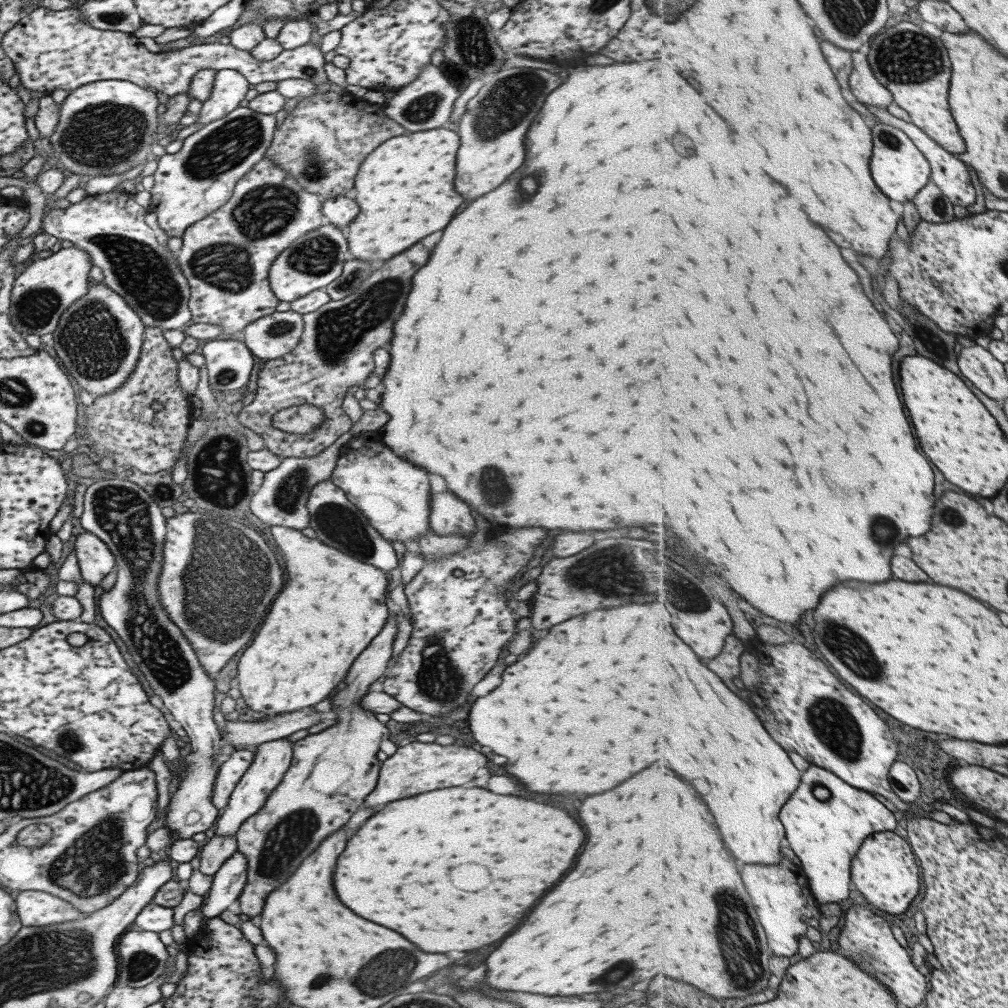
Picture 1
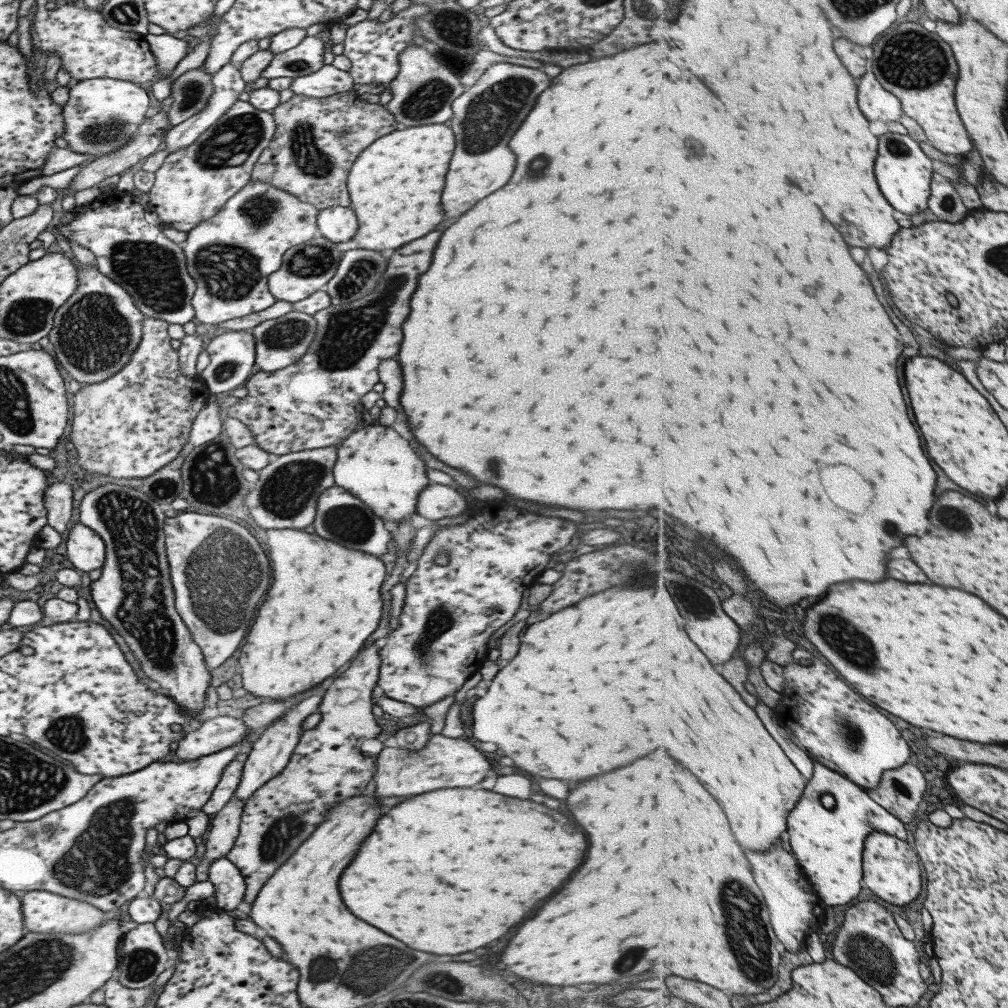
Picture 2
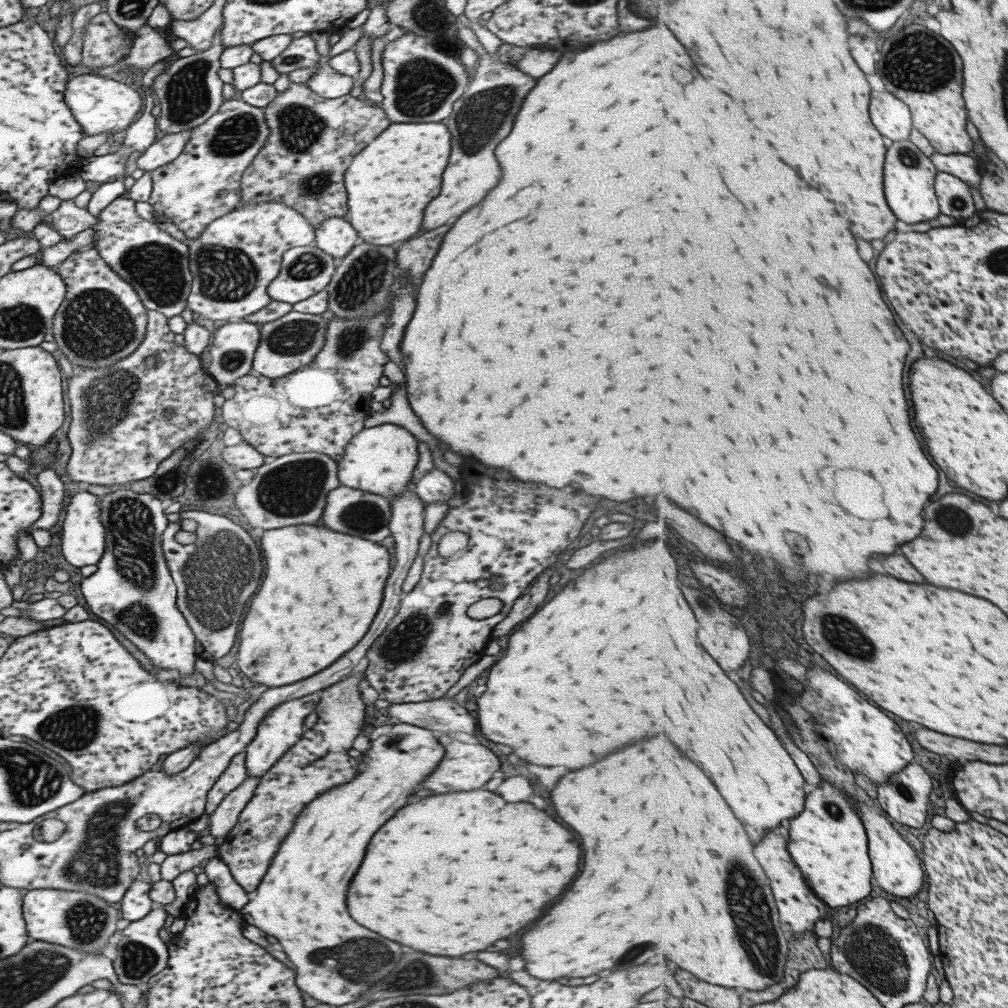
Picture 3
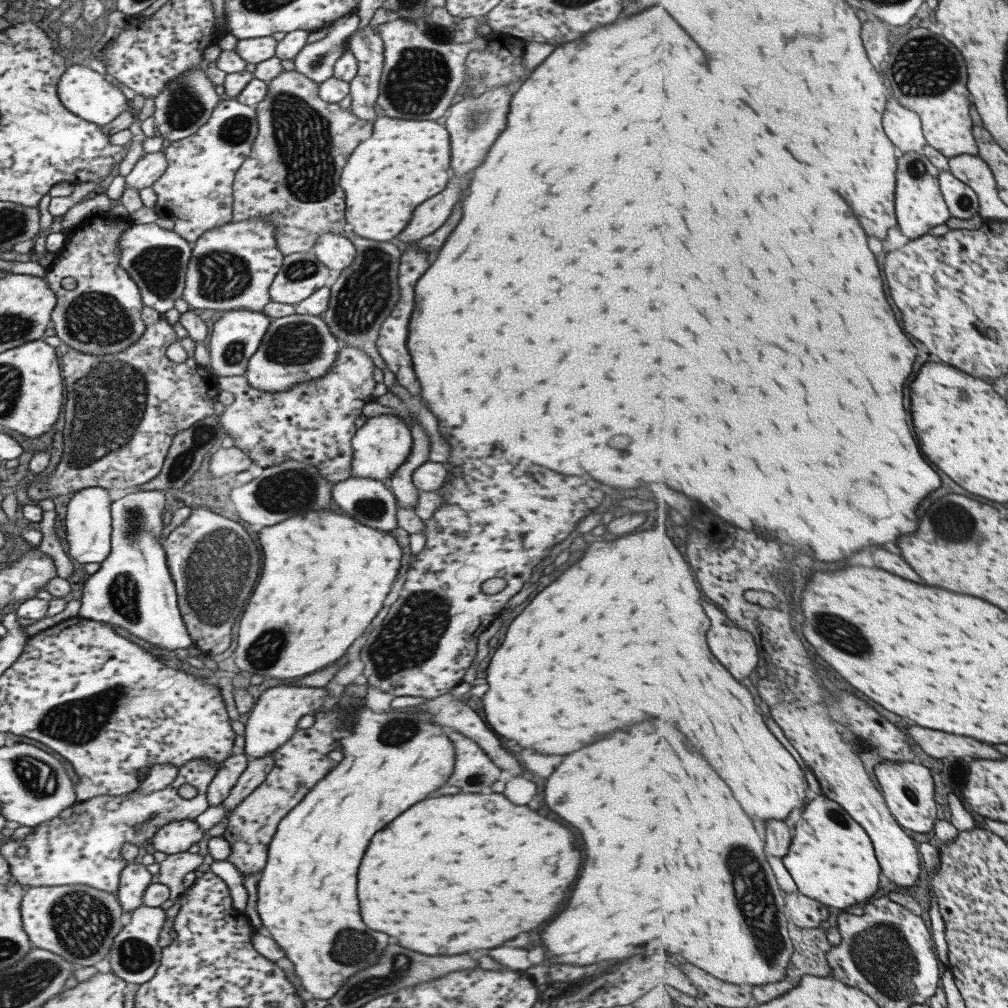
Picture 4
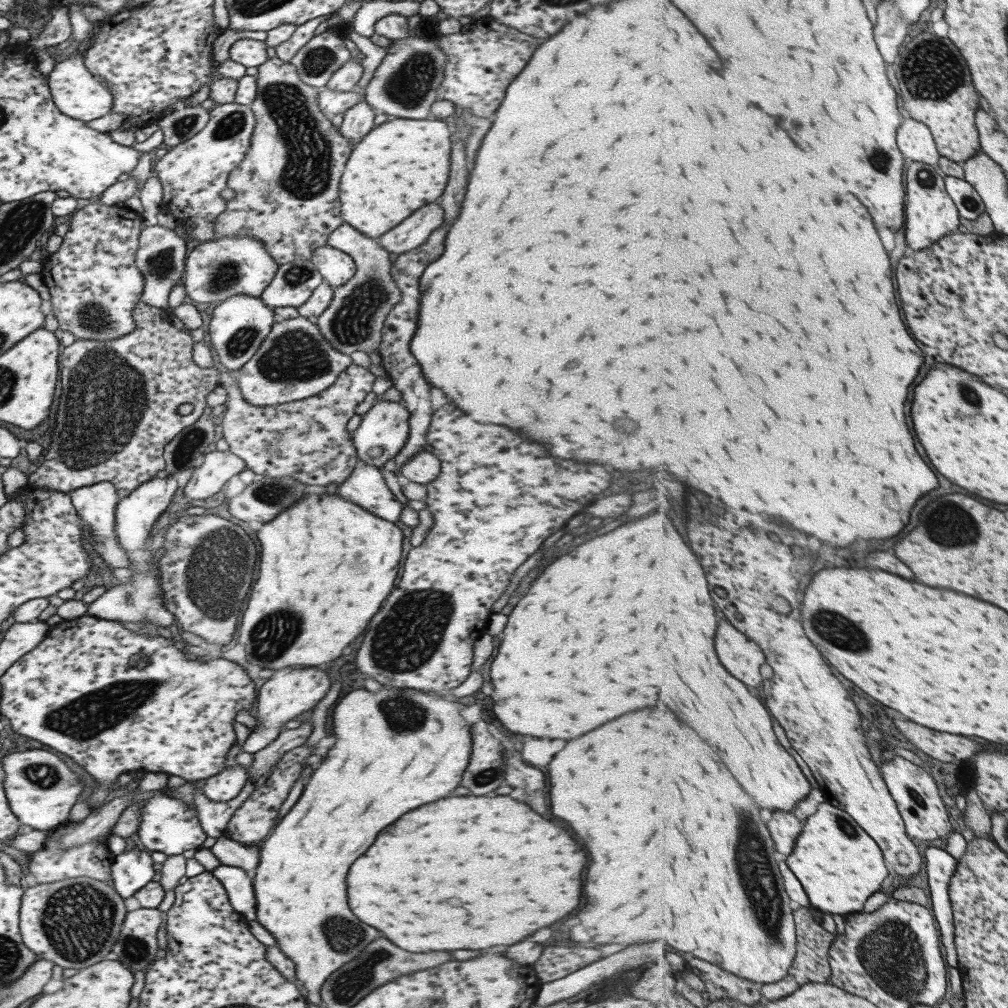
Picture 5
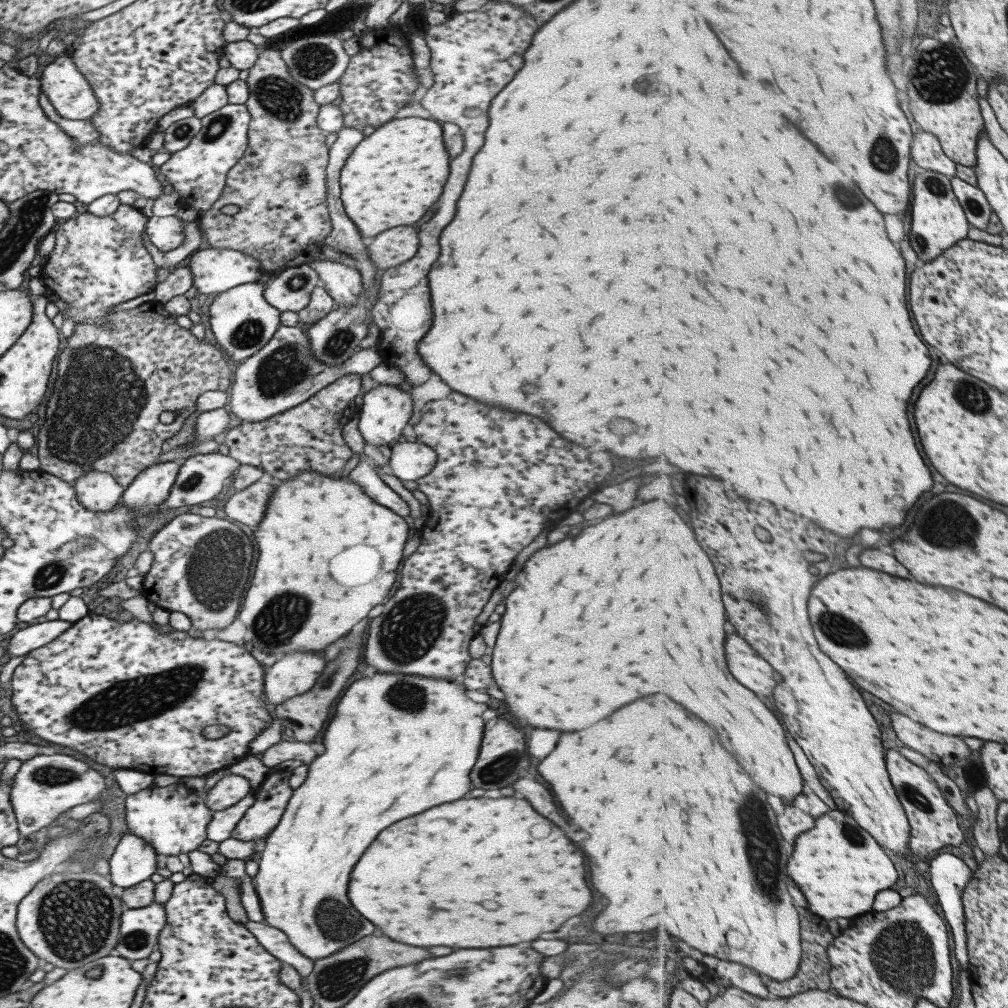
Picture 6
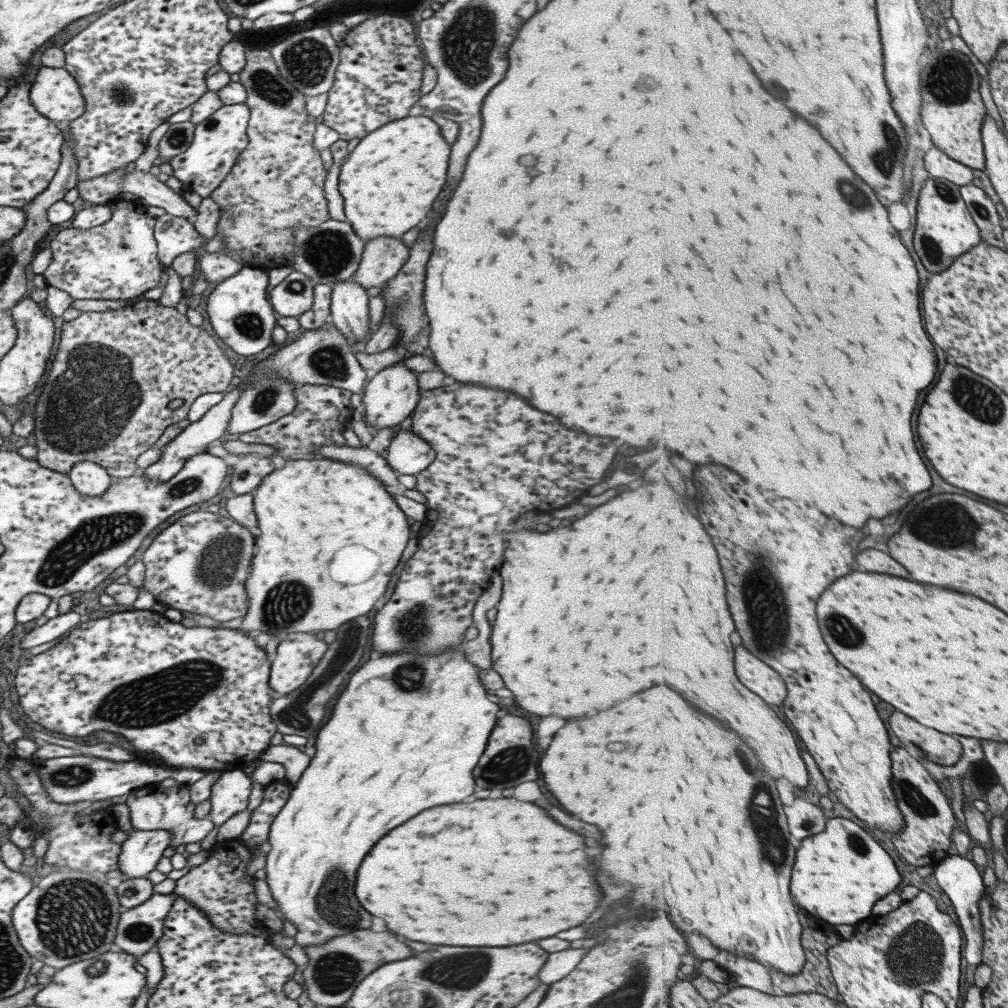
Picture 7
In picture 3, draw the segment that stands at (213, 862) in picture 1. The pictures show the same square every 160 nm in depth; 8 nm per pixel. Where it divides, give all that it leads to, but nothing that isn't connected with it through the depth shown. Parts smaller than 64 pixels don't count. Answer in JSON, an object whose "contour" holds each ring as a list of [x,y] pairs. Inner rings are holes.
{"contour":[[[247,775],[242,783],[226,794],[215,810],[209,815],[208,827],[209,836],[213,844],[222,843],[232,826],[237,822],[239,813],[252,797],[260,777]]]}

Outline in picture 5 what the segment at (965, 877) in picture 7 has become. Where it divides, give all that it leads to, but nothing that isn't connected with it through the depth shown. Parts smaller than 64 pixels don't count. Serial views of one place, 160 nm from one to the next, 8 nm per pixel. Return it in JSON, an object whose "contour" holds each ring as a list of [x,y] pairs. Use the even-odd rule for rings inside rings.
{"contour":[[[938,847],[927,848],[925,858],[932,908],[942,932],[946,959],[951,967],[958,967],[959,955],[956,947],[955,917],[949,888],[951,879],[957,871],[958,860],[953,858],[945,849],[942,850]]]}

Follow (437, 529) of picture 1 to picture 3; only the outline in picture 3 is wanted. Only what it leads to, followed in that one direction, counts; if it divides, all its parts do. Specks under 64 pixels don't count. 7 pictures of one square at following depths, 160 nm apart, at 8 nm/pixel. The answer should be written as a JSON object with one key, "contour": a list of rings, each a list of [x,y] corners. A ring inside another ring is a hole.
{"contour":[[[435,467],[429,472],[417,475],[413,492],[426,507],[431,503],[445,503],[453,496],[454,483],[447,474]]]}

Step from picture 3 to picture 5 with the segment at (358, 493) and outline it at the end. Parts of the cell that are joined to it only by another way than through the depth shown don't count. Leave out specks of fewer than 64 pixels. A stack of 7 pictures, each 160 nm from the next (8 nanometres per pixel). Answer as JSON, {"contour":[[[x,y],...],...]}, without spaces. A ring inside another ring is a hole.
{"contour":[[[357,460],[349,476],[338,484],[336,493],[363,510],[394,523],[402,505],[385,485],[377,467]]]}

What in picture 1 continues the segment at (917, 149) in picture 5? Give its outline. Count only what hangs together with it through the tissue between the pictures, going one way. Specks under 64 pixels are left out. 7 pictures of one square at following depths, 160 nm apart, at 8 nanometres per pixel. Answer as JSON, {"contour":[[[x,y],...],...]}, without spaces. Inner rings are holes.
{"contour":[[[855,52],[853,58],[855,58],[855,70],[851,74],[851,88],[855,96],[866,107],[888,108],[895,101],[894,94],[875,78],[867,62],[867,54]]]}

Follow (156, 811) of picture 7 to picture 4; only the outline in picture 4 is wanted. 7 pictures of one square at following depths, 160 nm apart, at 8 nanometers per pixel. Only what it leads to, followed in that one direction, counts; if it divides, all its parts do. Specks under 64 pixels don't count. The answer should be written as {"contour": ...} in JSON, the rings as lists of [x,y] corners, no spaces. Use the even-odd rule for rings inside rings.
{"contour":[[[185,819],[164,824],[153,833],[150,839],[153,850],[168,855],[185,852],[189,846],[201,840],[201,836],[203,831],[197,827],[195,821]]]}

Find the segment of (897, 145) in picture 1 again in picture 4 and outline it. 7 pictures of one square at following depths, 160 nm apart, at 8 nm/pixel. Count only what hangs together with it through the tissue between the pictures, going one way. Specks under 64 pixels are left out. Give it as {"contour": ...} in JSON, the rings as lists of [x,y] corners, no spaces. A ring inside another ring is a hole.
{"contour":[[[905,152],[899,160],[897,179],[899,182],[896,192],[896,213],[898,224],[902,234],[910,240],[917,240],[925,236],[935,226],[947,224],[951,220],[948,201],[940,185],[940,173],[938,169],[923,153]]]}

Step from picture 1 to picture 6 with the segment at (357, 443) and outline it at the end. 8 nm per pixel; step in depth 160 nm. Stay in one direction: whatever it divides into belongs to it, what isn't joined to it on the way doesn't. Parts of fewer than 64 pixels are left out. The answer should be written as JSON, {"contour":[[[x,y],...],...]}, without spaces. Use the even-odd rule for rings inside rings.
{"contour":[[[375,385],[371,388],[371,391],[362,394],[362,404],[357,407],[357,416],[355,418],[358,422],[358,431],[364,442],[377,447],[391,446],[393,443],[397,443],[401,430],[405,428],[405,425],[409,423],[415,414],[409,392],[403,392],[396,386],[380,385]]]}

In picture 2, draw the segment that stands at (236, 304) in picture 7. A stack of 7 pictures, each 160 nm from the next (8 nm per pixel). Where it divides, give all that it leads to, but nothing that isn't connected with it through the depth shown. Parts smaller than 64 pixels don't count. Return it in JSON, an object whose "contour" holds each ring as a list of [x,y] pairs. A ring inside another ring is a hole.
{"contour":[[[226,331],[205,342],[205,351],[209,355],[209,364],[201,371],[198,378],[202,380],[211,396],[230,394],[243,386],[251,374],[254,364],[254,338],[245,331]]]}

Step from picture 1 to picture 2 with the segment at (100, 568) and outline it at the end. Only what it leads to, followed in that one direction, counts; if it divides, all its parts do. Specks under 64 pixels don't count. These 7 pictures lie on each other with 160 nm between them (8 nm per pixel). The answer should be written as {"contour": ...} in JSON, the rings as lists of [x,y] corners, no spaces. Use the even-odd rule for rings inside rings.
{"contour":[[[77,521],[66,535],[65,556],[75,570],[89,572],[100,568],[104,561],[104,542],[94,530]]]}

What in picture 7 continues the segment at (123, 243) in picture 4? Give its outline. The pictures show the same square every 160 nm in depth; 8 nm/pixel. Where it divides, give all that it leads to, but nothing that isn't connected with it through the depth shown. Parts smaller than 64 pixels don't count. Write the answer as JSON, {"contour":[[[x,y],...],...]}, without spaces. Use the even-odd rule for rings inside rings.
{"contour":[[[170,214],[156,217],[153,227],[156,256],[163,266],[168,266],[179,254],[191,253],[198,258],[204,253],[204,238],[193,228],[191,220]]]}

